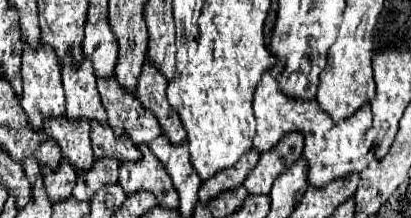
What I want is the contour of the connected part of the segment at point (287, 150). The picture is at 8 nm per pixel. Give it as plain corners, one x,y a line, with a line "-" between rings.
288,133
288,137
282,137
276,147
272,147
268,153
264,153
258,161
258,165
248,173
244,187
250,195
268,195
274,179
284,173
288,167
294,165
294,161
302,155
304,147
304,135
302,133

